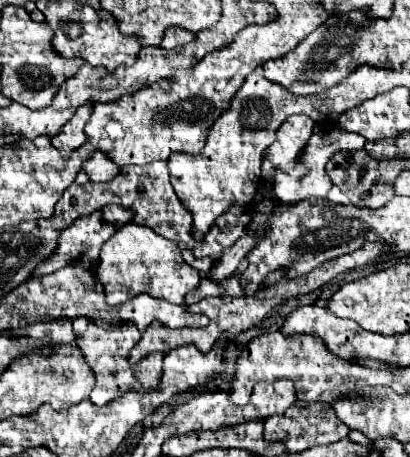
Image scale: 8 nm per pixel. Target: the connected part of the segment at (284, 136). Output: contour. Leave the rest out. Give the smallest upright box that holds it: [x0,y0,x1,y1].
[261,116,314,182]

